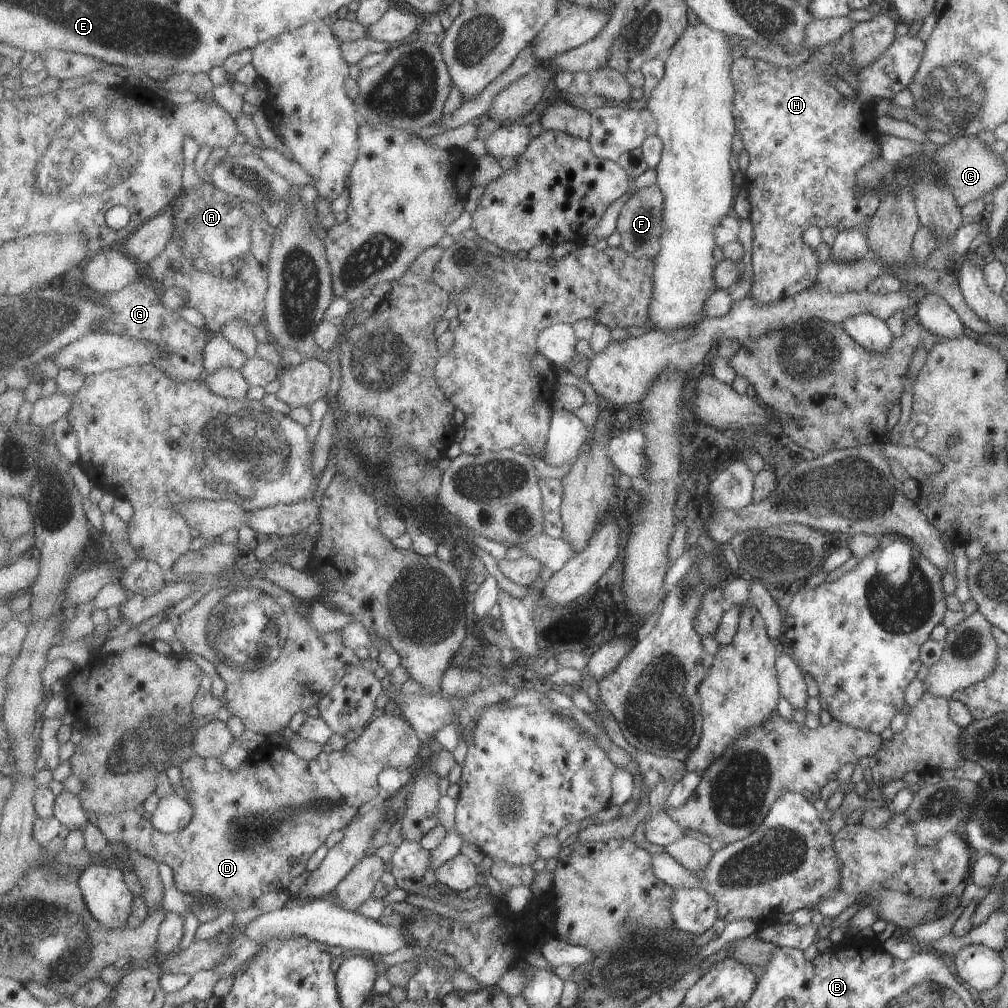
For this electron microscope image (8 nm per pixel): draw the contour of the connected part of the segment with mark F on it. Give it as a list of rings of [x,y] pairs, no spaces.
[[[658,183],[650,187],[641,187],[626,202],[618,219],[618,232],[622,236],[622,246],[638,258],[656,259],[663,249],[663,238],[667,226],[665,224],[666,193]]]

